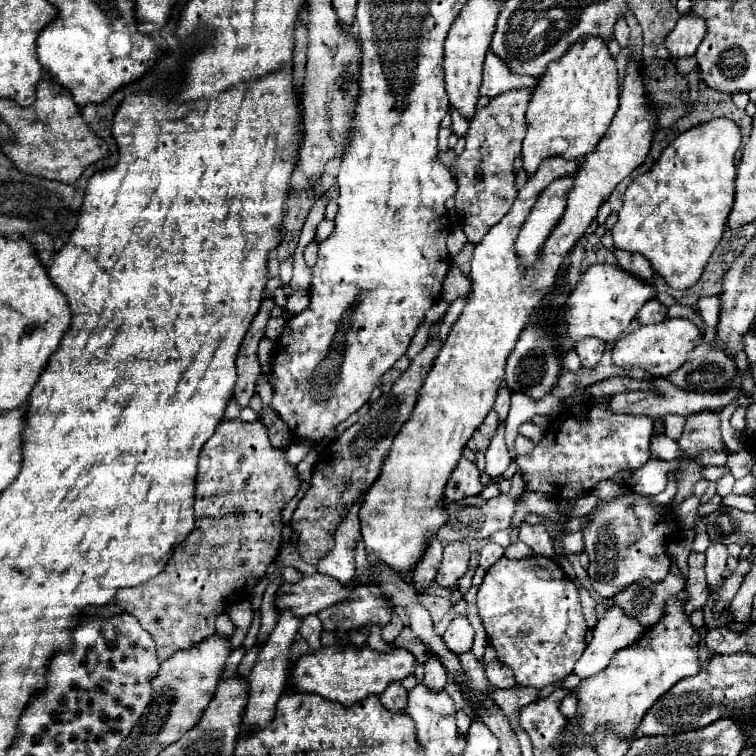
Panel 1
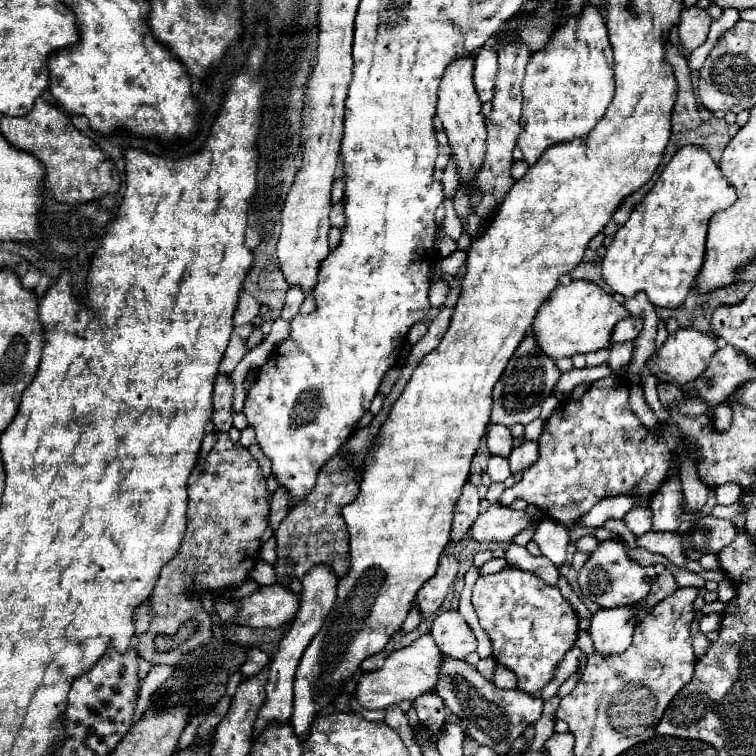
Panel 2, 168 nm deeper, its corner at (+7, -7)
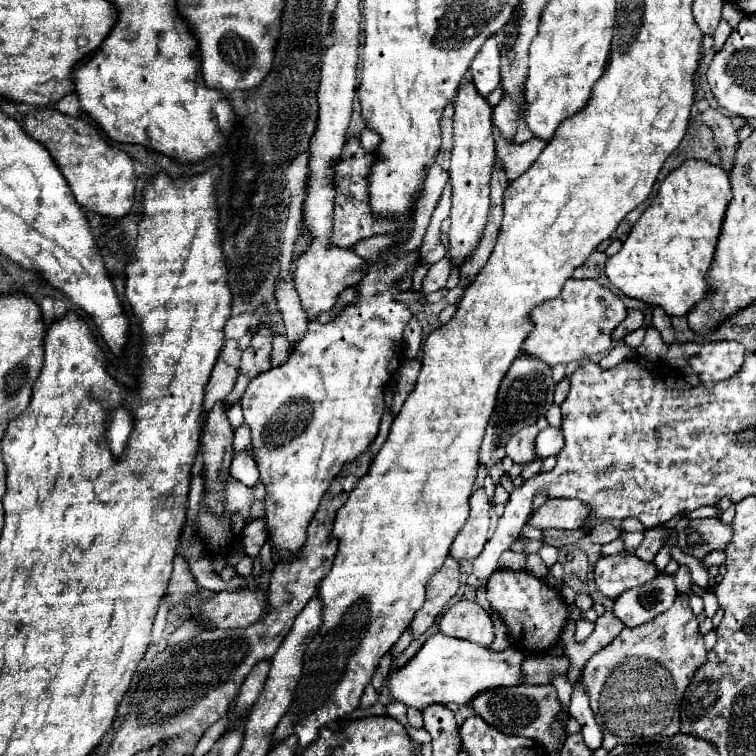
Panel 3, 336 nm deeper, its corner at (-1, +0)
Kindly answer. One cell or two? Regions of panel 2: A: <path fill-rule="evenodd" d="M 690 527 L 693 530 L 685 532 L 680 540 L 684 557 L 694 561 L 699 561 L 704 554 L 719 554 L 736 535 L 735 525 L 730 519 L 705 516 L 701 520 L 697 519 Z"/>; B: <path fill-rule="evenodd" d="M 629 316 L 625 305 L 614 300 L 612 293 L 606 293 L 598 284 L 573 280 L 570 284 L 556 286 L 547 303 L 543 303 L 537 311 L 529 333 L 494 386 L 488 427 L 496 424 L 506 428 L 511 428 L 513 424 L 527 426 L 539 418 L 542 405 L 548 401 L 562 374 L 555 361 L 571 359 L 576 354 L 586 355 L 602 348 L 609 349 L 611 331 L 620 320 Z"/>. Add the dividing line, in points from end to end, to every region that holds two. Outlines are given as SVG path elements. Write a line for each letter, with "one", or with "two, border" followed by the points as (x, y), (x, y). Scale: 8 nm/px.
A: one
B: two, border (529, 331), (535, 345), (554, 361)

